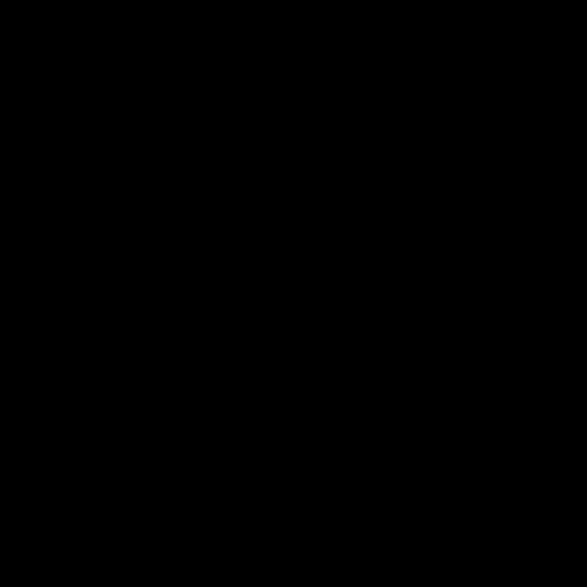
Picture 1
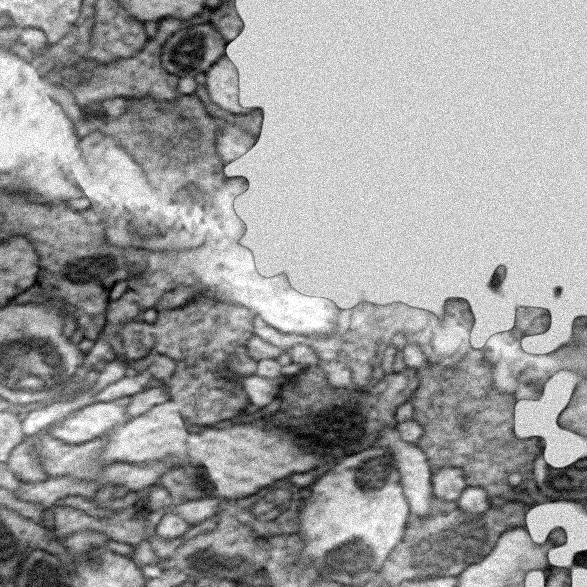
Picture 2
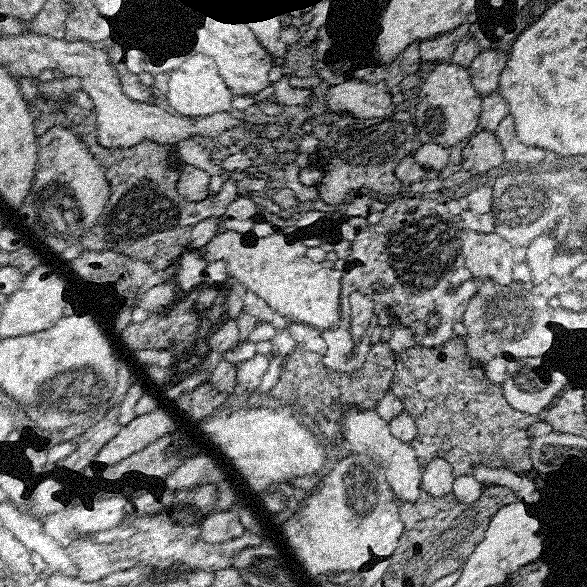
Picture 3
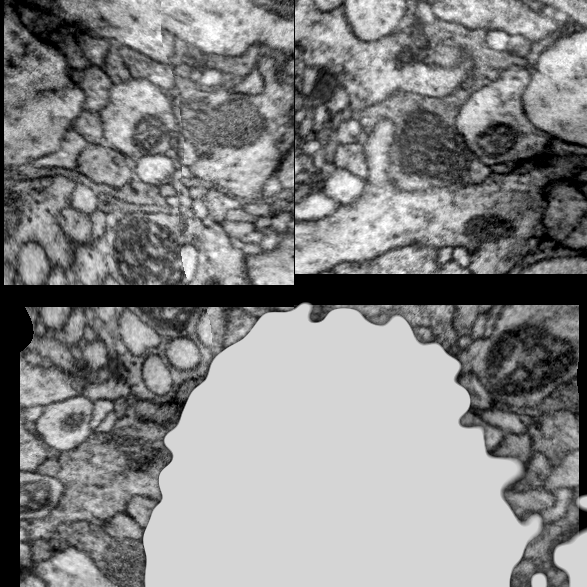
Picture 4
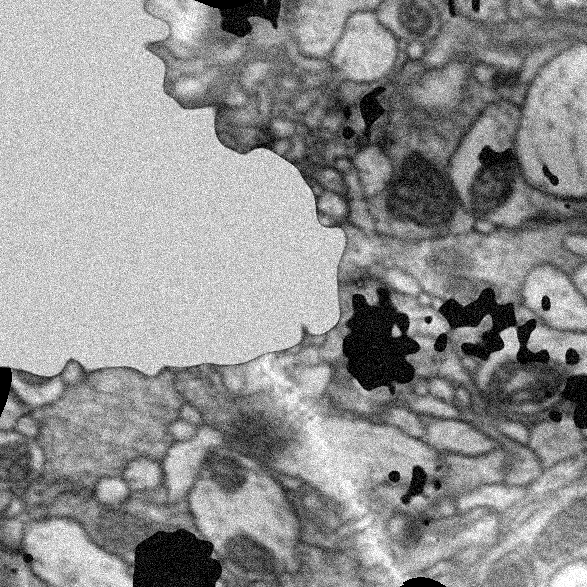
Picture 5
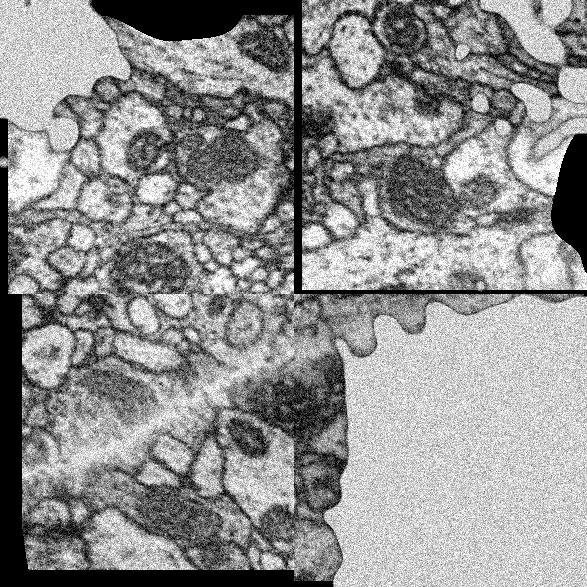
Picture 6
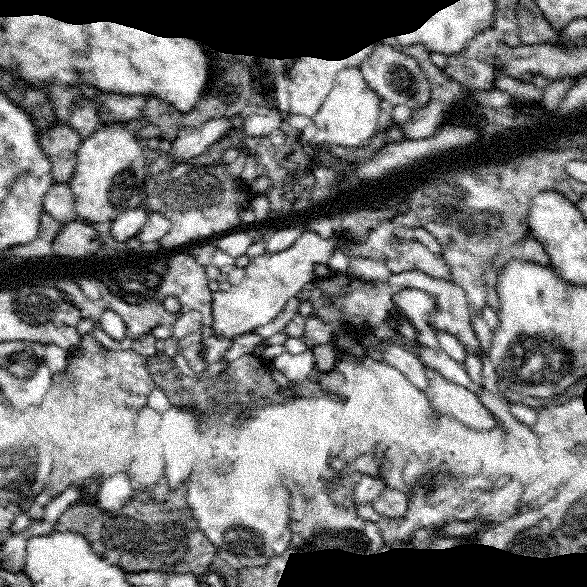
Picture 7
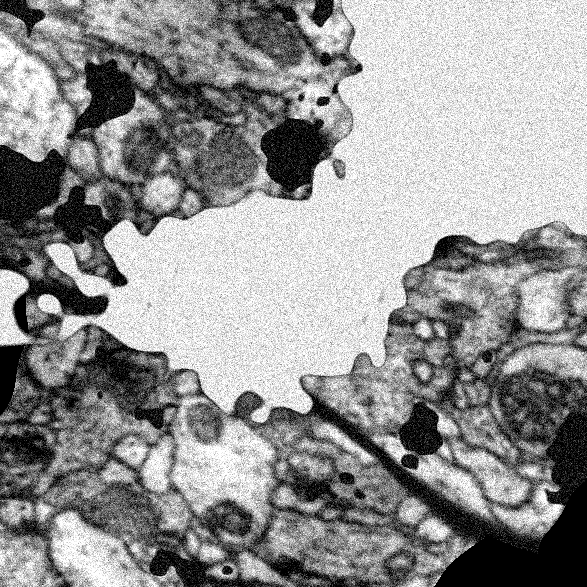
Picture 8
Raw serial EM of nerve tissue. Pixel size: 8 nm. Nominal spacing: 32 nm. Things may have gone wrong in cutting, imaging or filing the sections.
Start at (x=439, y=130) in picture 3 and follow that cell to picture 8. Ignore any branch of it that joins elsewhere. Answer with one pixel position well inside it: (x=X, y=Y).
(x=132, y=142)

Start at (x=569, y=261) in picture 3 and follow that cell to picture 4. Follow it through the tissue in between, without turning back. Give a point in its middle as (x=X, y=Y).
(x=32, y=269)

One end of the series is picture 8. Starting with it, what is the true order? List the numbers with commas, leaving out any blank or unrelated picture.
8, 6, 4, 2, 5, 7, 3

